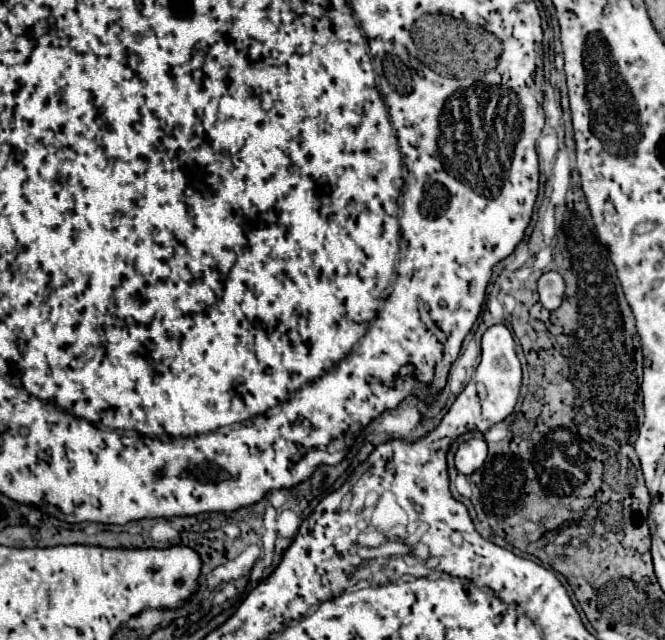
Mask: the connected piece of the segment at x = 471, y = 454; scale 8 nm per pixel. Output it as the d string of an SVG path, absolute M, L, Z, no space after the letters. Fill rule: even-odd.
M484 439L462 441L454 455L454 465L456 465L458 473L464 473L464 475L474 473L478 467L482 467L486 453L488 453L488 447L486 447Z

